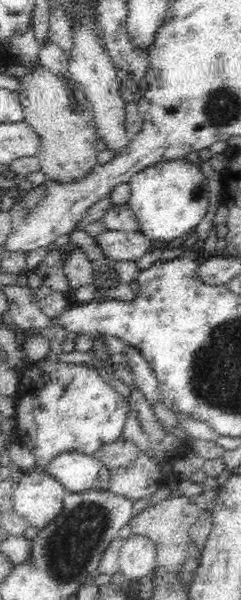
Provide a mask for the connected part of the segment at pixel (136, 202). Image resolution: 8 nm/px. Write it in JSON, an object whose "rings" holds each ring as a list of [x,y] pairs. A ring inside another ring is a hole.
{"rings":[[[185,157],[150,166],[138,172],[129,184],[132,193],[127,205],[138,219],[140,233],[153,244],[168,244],[175,238],[188,236],[206,216],[210,206],[209,184],[199,162],[190,163]]]}

